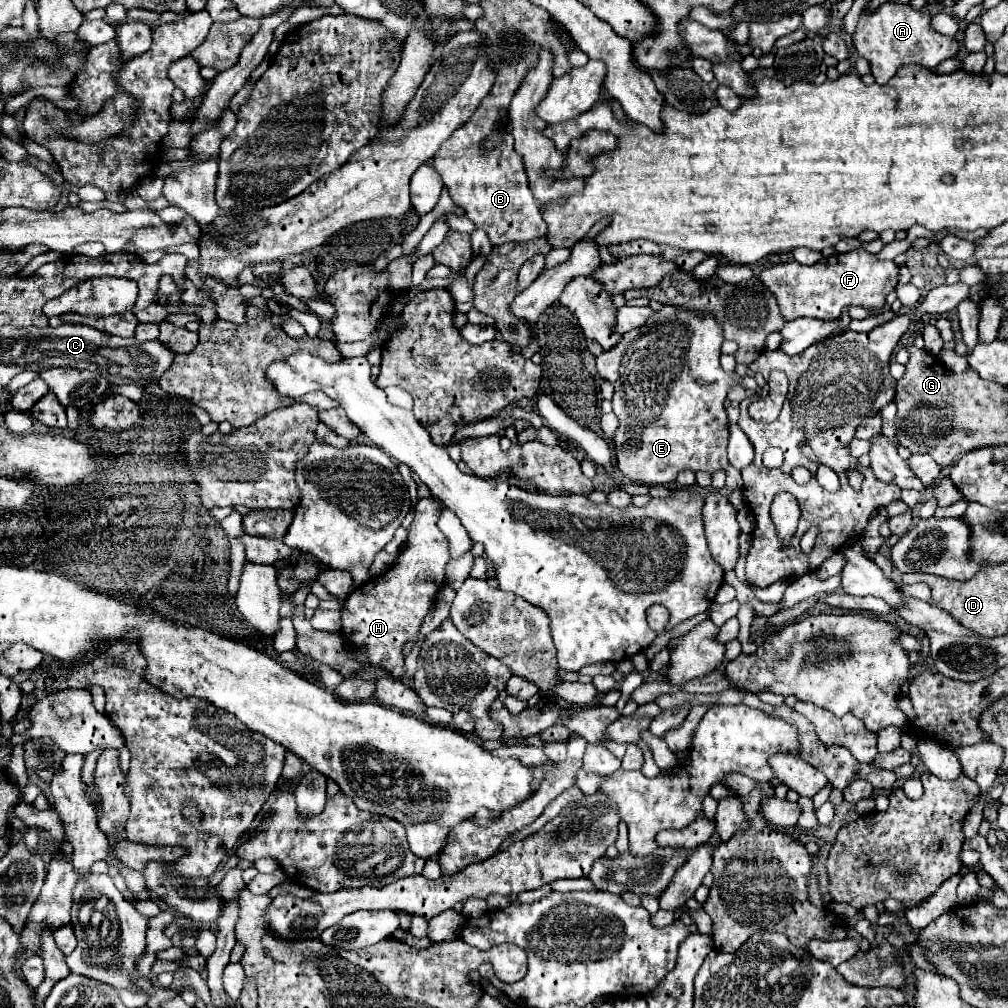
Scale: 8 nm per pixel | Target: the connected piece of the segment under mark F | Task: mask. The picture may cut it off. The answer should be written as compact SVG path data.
M855 249L827 257L809 267L797 261L773 265L761 273L761 279L775 293L785 321L793 321L797 317L833 321L839 319L843 309L849 305L861 305L869 313L879 313L885 305L887 293L891 293L899 281L899 269L893 261L879 261L863 249Z

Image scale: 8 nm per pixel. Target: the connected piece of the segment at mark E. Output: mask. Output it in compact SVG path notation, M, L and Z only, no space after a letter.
M665 305L655 311L653 317L643 325L643 329L635 329L623 335L621 343L611 351L605 351L597 357L597 369L613 387L613 413L619 419L619 427L613 435L615 443L615 459L619 471L637 483L647 485L665 485L673 483L681 469L691 471L709 471L715 473L719 469L727 475L727 489L735 491L743 487L741 473L729 465L727 461L727 413L723 401L731 383L739 383L735 373L725 373L719 365L723 333L721 327L711 319L711 315L699 317L683 311L681 307Z

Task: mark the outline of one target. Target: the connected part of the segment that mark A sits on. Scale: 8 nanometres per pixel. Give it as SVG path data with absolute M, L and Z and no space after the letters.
M883 3L873 13L861 15L857 31L853 35L853 47L871 65L871 73L879 85L887 83L899 67L919 63L935 69L941 61L959 53L959 41L945 37L931 27L931 15L927 9L913 9L909 3Z

